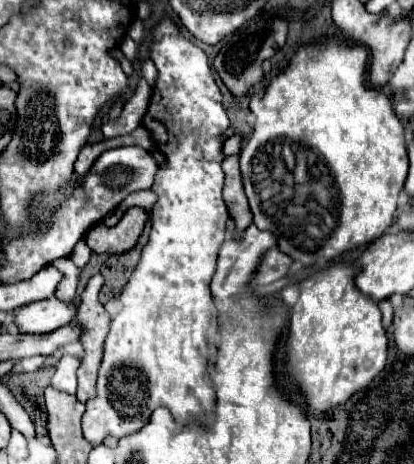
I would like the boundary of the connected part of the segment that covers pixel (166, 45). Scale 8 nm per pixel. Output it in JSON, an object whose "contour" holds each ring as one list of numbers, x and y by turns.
{"contour":[[164,19,158,29,154,31,154,45,150,47,152,51,152,61,158,69,158,79,156,79,156,87,154,87,154,93,152,93,152,99,150,99,150,107,144,115,144,121,142,125,146,129,150,129,154,141,158,143,160,151,166,155,168,159,168,167,166,169,160,169,156,179,154,179,154,185,152,189,158,193,158,201,156,205,152,207,152,231,150,231,150,239,148,239,148,245,144,247,142,251,142,257,138,261,138,265,134,267,126,287,122,289,122,295,120,295,120,301,122,301,122,309,120,313,112,319,110,323,110,333,106,337,106,345,104,345,104,359,102,359,102,365,100,365,100,371,98,371,98,387,96,387,96,397,92,397,90,401,86,401,86,413,82,417,82,431,84,431,84,437,90,445,98,447,102,445,102,441,106,437,126,437,130,433,136,433,140,431,148,421,150,421,150,415,156,407,166,407,174,421,178,425,200,425,200,427,208,427,214,423,214,409,216,409,216,393,214,393,214,387,212,387,212,377,210,377,210,363,212,359,216,357,216,333,218,333,218,317,216,317,216,305,214,305,214,297,212,297,212,291,210,291,210,281,216,273,216,263,218,263,218,253,220,253,220,247,226,239,226,219,228,219,228,209,226,209,226,203,222,199,222,185,224,185,224,171,222,171,222,161,224,161,224,155,222,155,222,143,224,139,220,137,226,129,228,129,228,115,226,111,222,109,222,93,214,81,214,75,212,75,212,69,208,65,208,57,202,49,198,49,194,43,190,43,188,39,184,39,176,25,170,21,170,19]]}

